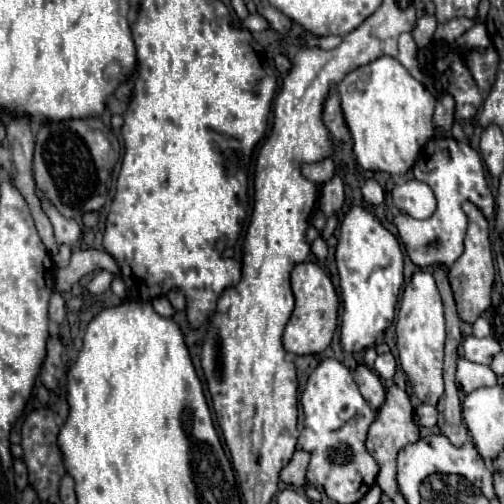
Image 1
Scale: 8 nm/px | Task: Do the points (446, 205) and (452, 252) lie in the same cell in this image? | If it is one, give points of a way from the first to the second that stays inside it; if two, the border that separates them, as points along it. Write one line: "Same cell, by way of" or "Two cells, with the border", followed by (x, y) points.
Same cell, by way of (455, 235), (450, 253)

